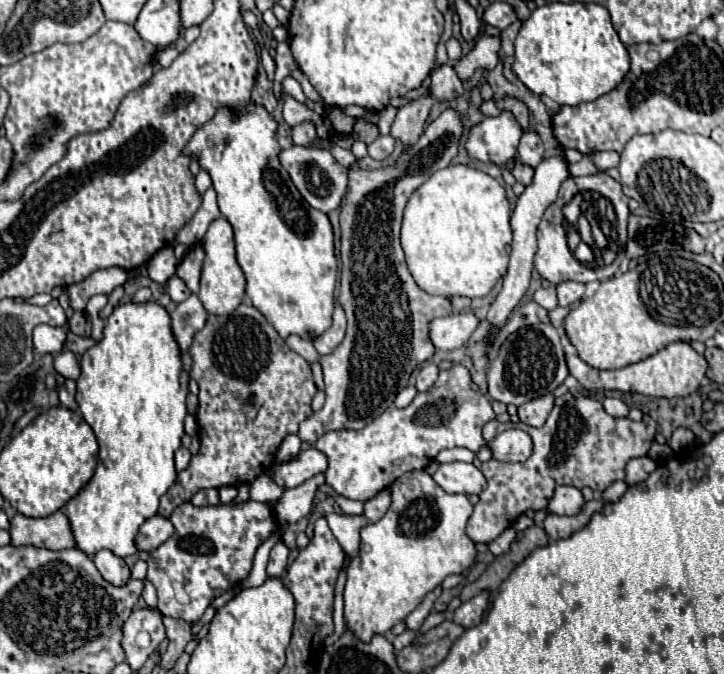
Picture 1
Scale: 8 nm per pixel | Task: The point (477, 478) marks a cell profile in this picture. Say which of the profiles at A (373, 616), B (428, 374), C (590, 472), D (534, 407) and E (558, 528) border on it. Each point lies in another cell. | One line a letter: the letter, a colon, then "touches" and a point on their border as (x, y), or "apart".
A: touches (444, 489)
B: apart
C: touches (486, 480)
D: apart
E: apart

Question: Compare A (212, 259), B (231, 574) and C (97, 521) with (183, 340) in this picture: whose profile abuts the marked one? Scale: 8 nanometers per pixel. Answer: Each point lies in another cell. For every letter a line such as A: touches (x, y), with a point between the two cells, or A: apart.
A: touches (202, 304)
B: apart
C: touches (177, 345)

